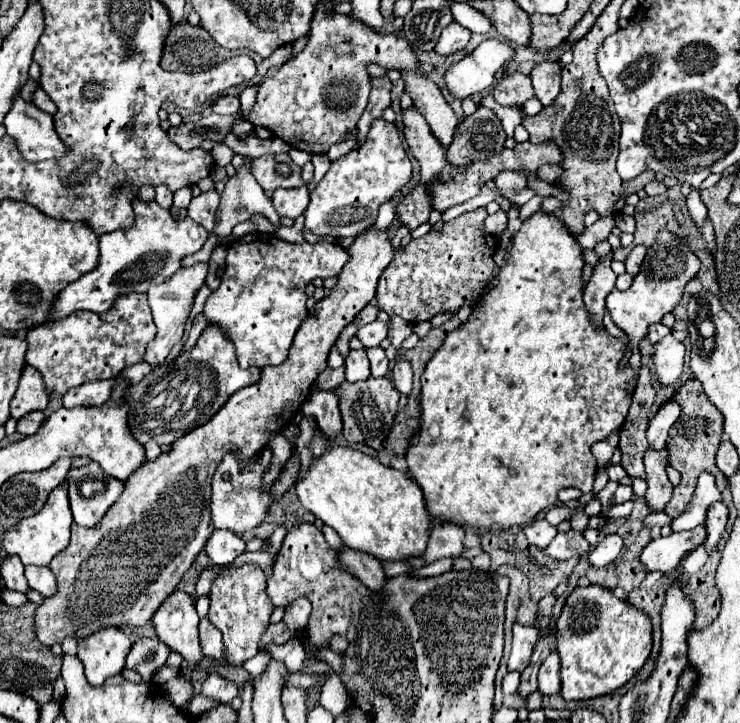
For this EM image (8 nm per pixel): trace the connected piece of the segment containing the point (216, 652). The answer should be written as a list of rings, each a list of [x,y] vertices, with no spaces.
[[[206,616],[200,618],[200,648],[202,648],[202,654],[208,658],[222,660],[222,656],[224,656],[220,630],[216,630]]]

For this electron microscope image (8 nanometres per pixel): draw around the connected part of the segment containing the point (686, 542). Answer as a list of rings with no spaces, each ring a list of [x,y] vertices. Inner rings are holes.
[[[694,528],[688,532],[672,532],[670,536],[660,536],[656,540],[652,540],[642,554],[638,556],[640,564],[648,570],[648,572],[672,572],[676,570],[676,566],[680,564],[680,560],[684,558],[684,554],[688,550],[692,550],[694,546],[700,546],[706,540],[706,528]]]

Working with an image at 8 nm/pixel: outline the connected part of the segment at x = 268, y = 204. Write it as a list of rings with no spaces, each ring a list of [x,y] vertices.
[[[246,158],[246,166],[226,182],[226,188],[222,192],[220,206],[216,212],[214,234],[220,238],[228,238],[234,228],[234,222],[244,222],[256,212],[262,212],[264,216],[268,216],[268,220],[277,228],[281,226],[280,216],[275,208],[272,208],[272,200],[266,198],[264,190],[254,180],[250,172],[250,160]]]

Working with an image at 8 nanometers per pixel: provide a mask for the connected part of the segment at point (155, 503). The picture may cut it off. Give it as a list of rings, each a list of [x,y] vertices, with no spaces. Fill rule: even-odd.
[[[370,228],[356,236],[348,254],[350,260],[340,272],[338,284],[326,298],[316,302],[314,312],[308,312],[284,364],[262,368],[262,376],[254,386],[234,392],[226,406],[204,426],[178,438],[170,454],[144,462],[144,468],[138,468],[126,480],[120,500],[96,526],[80,528],[72,524],[70,544],[48,564],[58,580],[58,590],[36,608],[34,634],[38,642],[52,646],[64,638],[86,638],[108,626],[144,626],[164,598],[176,590],[184,572],[204,548],[194,546],[194,530],[202,518],[204,498],[210,494],[210,482],[222,456],[240,452],[240,464],[246,464],[268,448],[270,436],[284,432],[294,422],[296,412],[310,396],[314,380],[326,368],[326,358],[340,332],[376,296],[378,278],[392,262],[394,248],[386,232]]]

